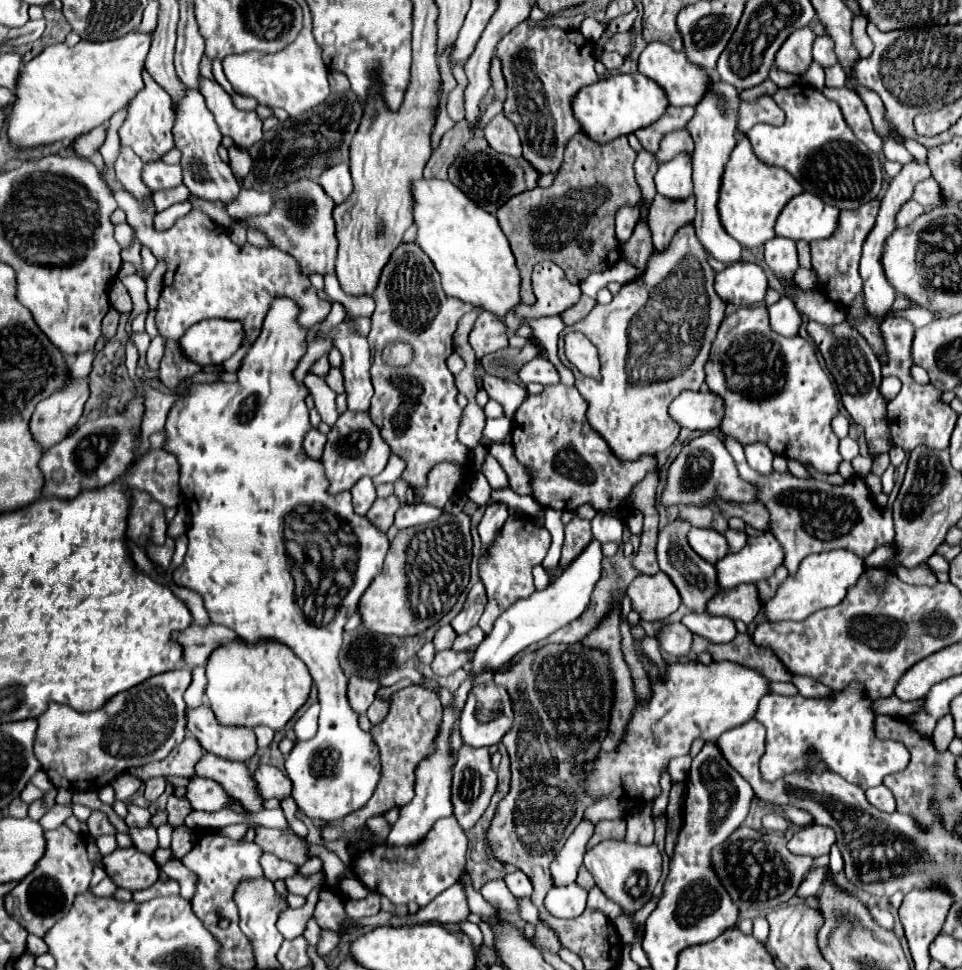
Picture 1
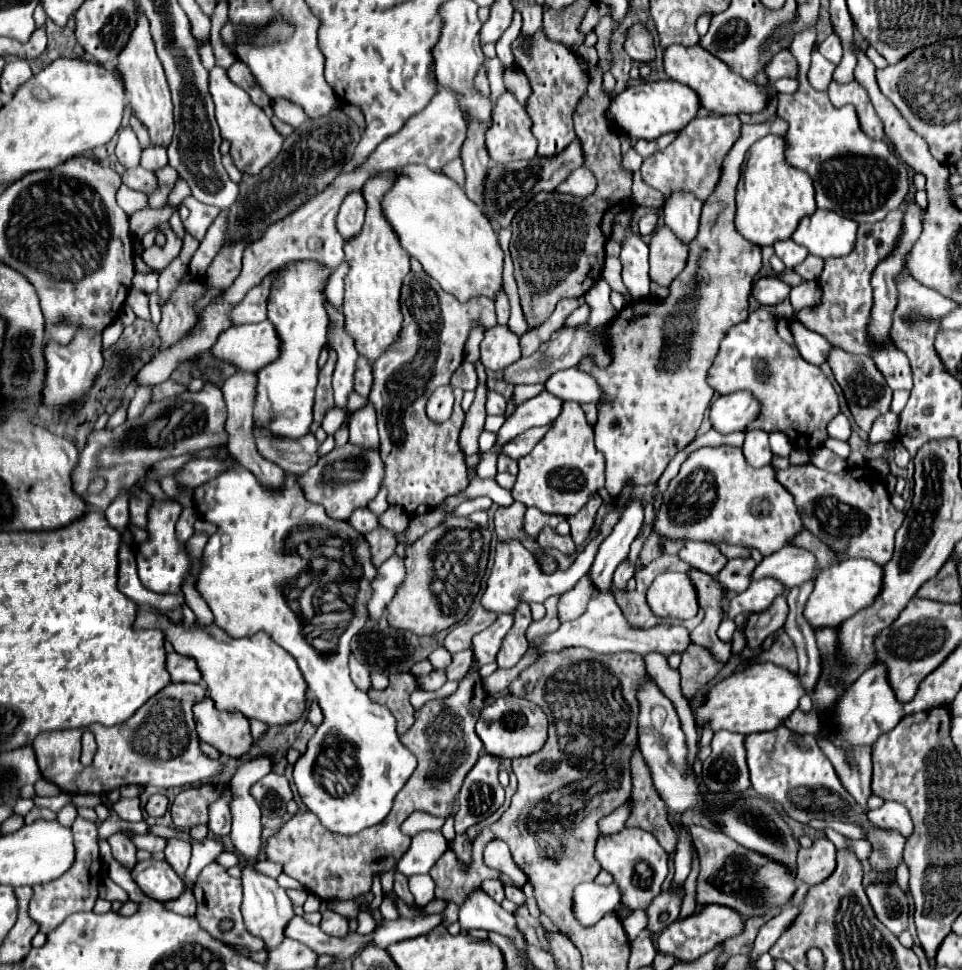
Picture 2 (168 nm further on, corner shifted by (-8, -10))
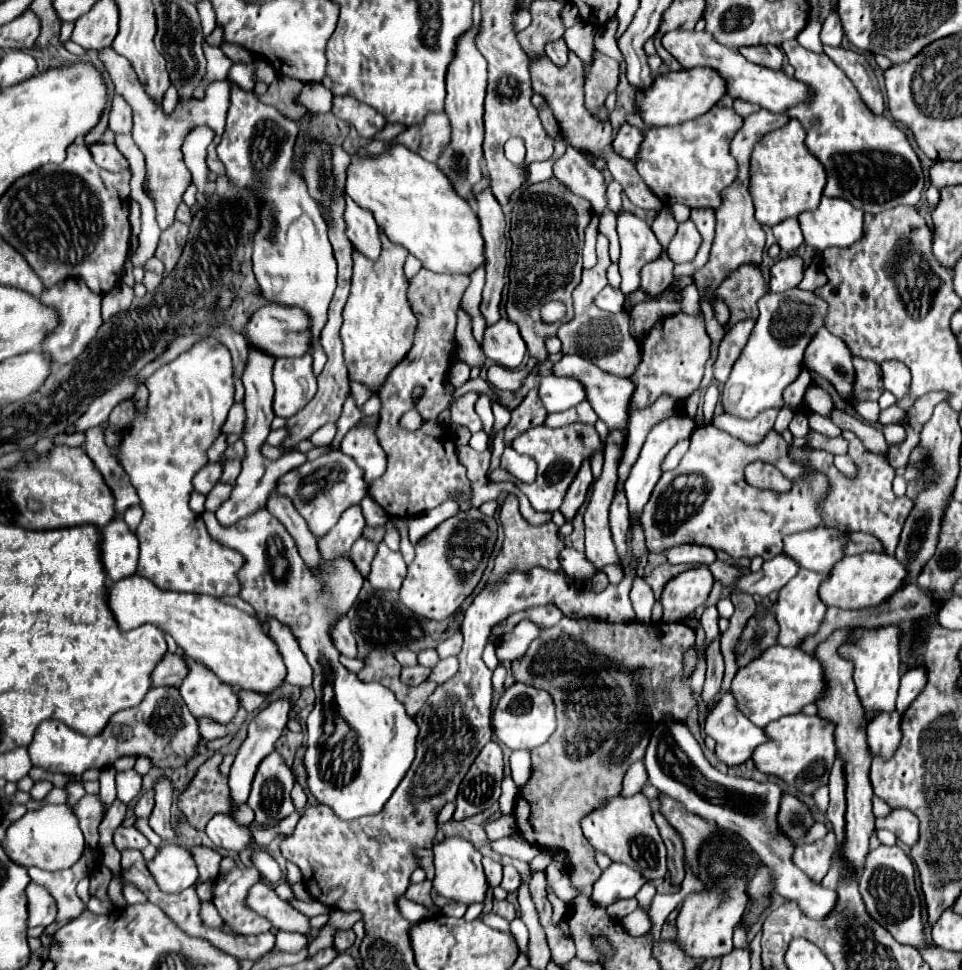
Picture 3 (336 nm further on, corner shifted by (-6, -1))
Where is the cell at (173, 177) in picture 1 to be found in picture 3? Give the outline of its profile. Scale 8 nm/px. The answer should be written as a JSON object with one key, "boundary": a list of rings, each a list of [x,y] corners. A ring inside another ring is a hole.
{"boundary":[[[93,143],[89,149],[93,153],[93,161],[107,171],[121,171],[127,167],[127,159],[113,143]]]}

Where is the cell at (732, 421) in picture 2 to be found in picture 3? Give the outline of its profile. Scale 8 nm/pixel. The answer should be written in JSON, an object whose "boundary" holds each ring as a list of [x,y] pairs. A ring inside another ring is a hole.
{"boundary":[[[789,289],[785,293],[767,293],[761,297],[755,329],[721,393],[725,411],[737,413],[741,409],[743,419],[753,419],[765,409],[783,409],[783,389],[799,377],[805,347],[823,327],[825,313],[825,301],[813,291]]]}

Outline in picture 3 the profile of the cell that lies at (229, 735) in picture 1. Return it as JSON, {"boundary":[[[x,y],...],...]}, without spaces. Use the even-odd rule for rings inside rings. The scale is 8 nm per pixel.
{"boundary":[[[181,653],[181,657],[185,659],[189,673],[181,681],[179,693],[189,711],[195,717],[211,717],[219,723],[231,721],[239,707],[237,695],[233,693],[231,685],[219,681],[215,673],[209,673],[205,665],[193,661],[191,657],[185,657],[185,653]]]}

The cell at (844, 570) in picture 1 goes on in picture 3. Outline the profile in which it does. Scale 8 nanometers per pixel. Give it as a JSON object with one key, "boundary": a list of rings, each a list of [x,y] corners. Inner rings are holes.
{"boundary":[[[861,553],[861,555],[851,555],[843,557],[829,577],[823,581],[819,593],[821,599],[831,607],[841,607],[841,609],[863,609],[863,607],[875,607],[885,603],[893,593],[905,587],[909,577],[907,567],[897,561],[897,557],[887,555],[887,553]]]}

